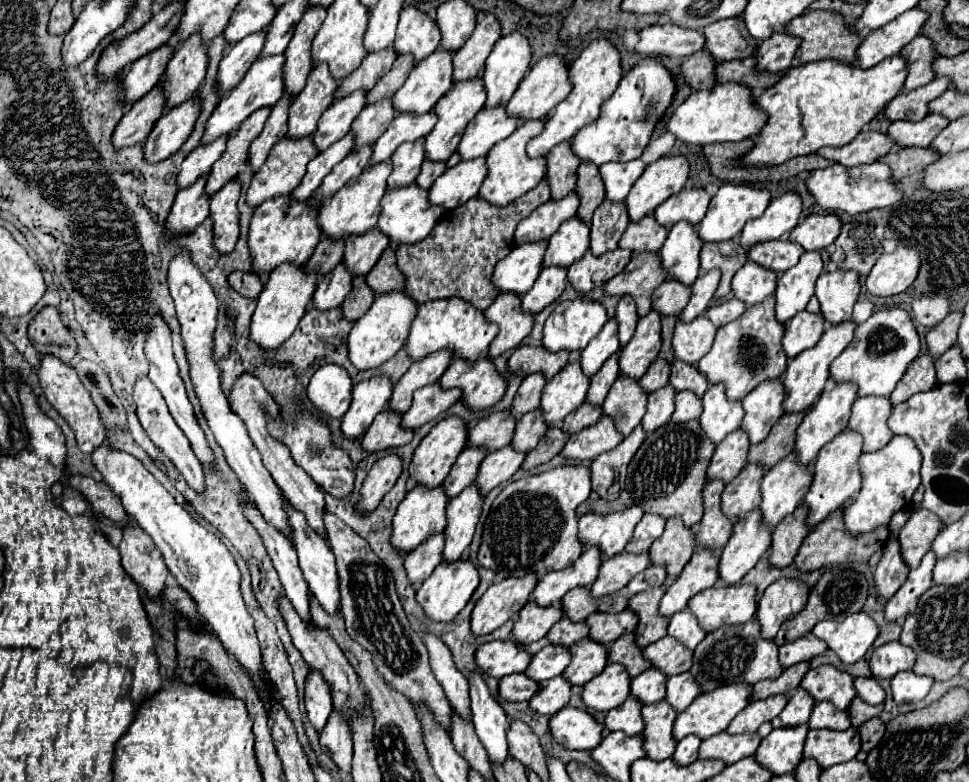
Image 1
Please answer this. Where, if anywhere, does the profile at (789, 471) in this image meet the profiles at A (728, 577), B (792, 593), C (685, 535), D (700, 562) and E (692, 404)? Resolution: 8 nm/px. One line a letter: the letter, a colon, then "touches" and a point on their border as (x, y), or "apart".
A: touches (761, 521)
B: apart
C: apart
D: apart
E: apart

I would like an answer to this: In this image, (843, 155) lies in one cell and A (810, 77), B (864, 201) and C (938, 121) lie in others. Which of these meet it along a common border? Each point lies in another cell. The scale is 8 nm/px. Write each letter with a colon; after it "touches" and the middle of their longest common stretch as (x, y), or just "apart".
A: touches (843, 145)
B: touches (853, 166)
C: touches (890, 138)

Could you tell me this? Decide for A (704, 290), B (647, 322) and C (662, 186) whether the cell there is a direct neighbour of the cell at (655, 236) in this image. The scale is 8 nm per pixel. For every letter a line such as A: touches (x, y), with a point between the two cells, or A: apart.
A: apart
B: apart
C: touches (641, 219)

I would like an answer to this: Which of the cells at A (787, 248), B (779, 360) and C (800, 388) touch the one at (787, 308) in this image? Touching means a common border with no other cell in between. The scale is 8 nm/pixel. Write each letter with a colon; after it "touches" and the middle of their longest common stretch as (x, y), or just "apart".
A: touches (793, 265)
B: touches (774, 311)
C: apart

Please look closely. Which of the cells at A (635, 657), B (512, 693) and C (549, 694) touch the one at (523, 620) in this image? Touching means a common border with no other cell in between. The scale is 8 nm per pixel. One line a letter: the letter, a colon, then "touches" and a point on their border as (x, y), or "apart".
A: apart
B: apart
C: apart

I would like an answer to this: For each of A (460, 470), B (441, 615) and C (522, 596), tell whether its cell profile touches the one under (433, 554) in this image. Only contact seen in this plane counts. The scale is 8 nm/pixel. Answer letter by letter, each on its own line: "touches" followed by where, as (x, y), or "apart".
A: apart
B: touches (430, 574)
C: apart

